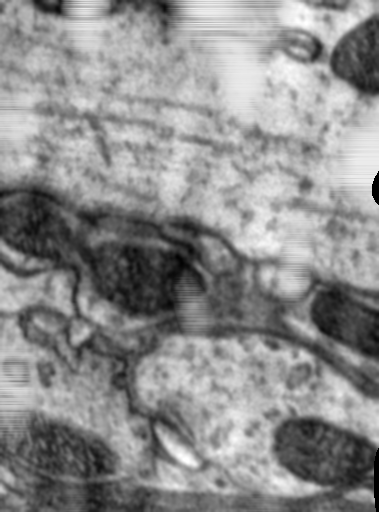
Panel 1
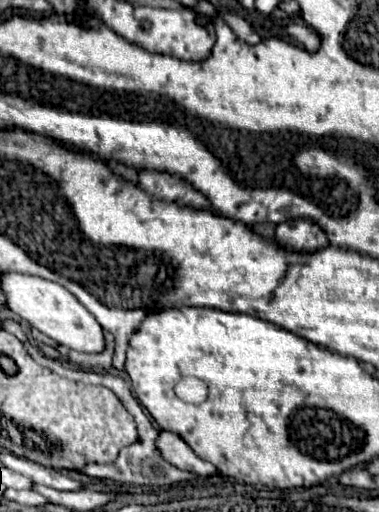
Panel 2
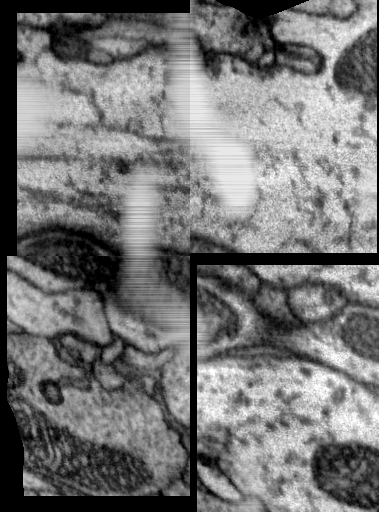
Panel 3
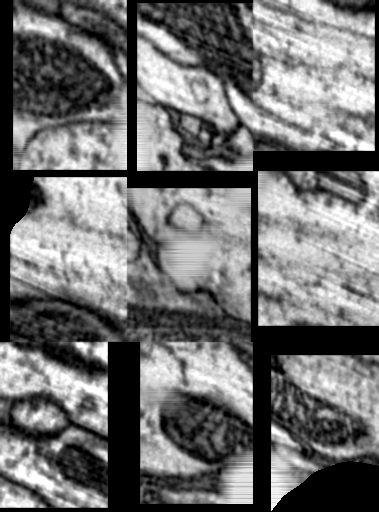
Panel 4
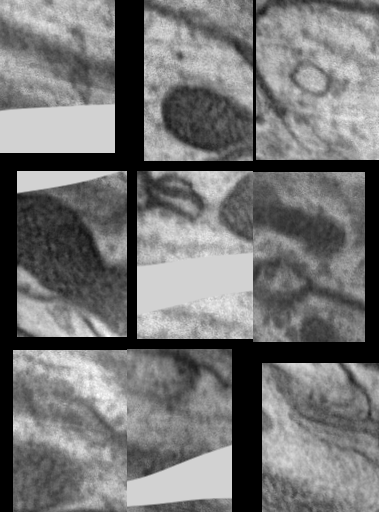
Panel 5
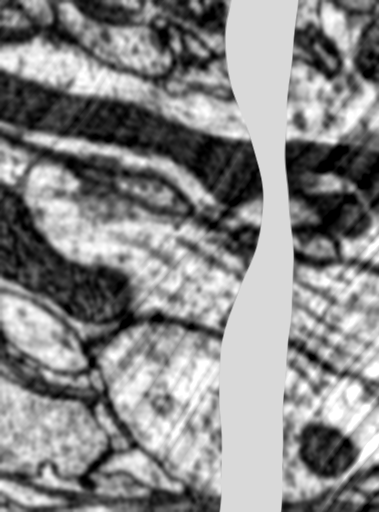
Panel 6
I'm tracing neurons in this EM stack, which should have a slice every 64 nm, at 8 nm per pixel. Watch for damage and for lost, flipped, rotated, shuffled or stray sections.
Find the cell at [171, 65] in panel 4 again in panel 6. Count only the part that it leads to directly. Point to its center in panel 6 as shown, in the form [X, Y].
[24, 322]

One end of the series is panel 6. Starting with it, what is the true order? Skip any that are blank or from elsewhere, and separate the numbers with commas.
6, 2, 5, 4, 3, 1

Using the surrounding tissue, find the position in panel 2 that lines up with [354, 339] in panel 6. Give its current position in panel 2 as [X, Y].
[351, 324]

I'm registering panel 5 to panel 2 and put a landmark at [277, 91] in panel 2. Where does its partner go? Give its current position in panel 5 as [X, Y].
[161, 257]

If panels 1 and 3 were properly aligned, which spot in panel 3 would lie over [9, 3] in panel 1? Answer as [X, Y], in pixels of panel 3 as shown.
[29, 52]

